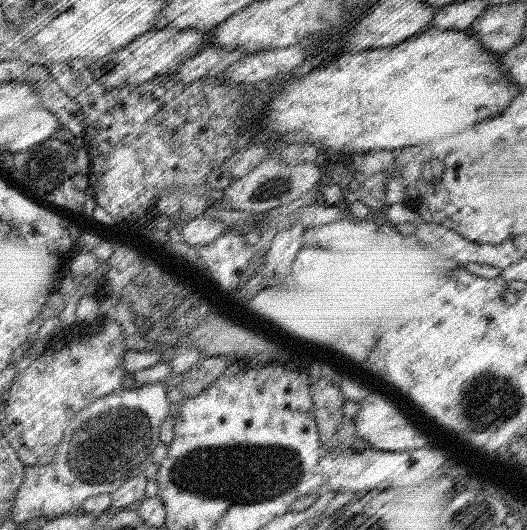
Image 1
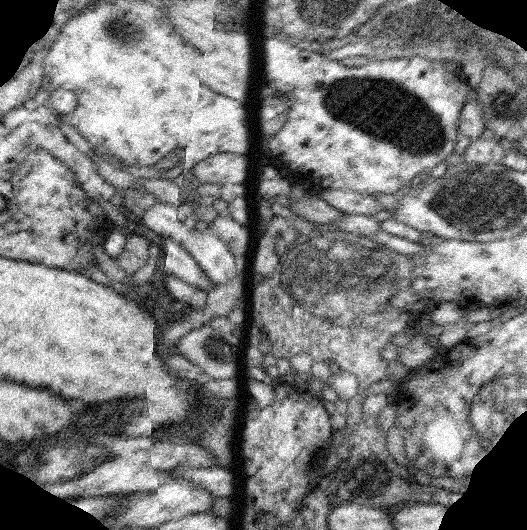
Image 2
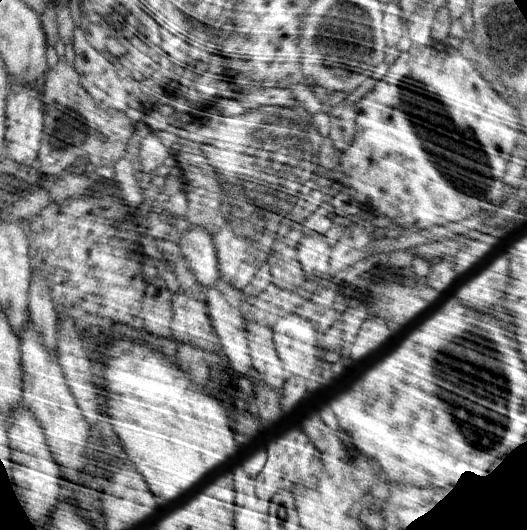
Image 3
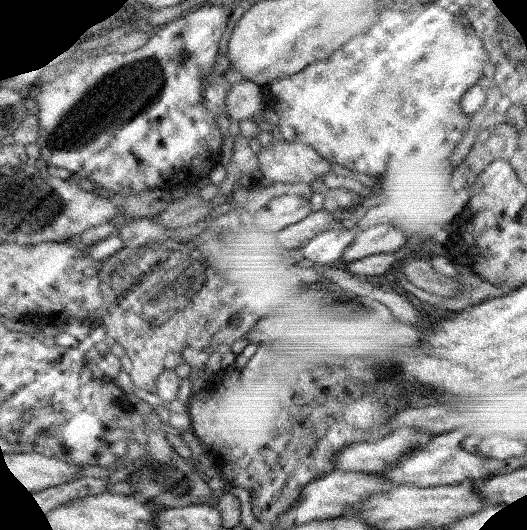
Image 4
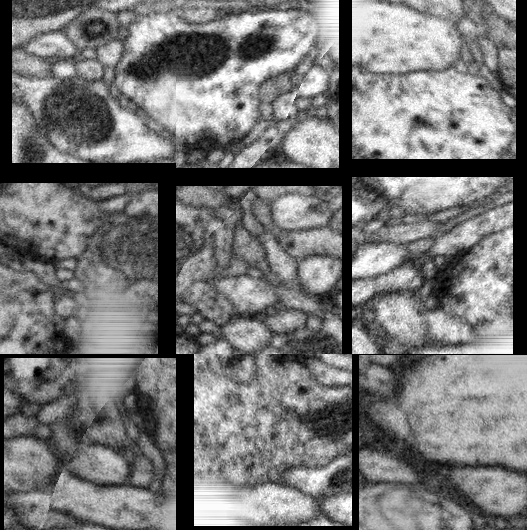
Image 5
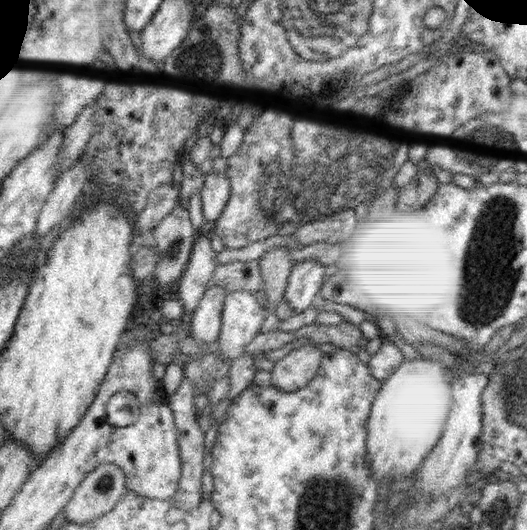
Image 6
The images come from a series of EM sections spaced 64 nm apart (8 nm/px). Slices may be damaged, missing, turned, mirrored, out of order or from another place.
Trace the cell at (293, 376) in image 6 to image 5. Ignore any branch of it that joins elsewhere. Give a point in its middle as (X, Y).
(312, 141)

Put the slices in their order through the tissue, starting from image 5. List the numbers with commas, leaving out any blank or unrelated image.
5, 4, 2, 1, 6, 3

